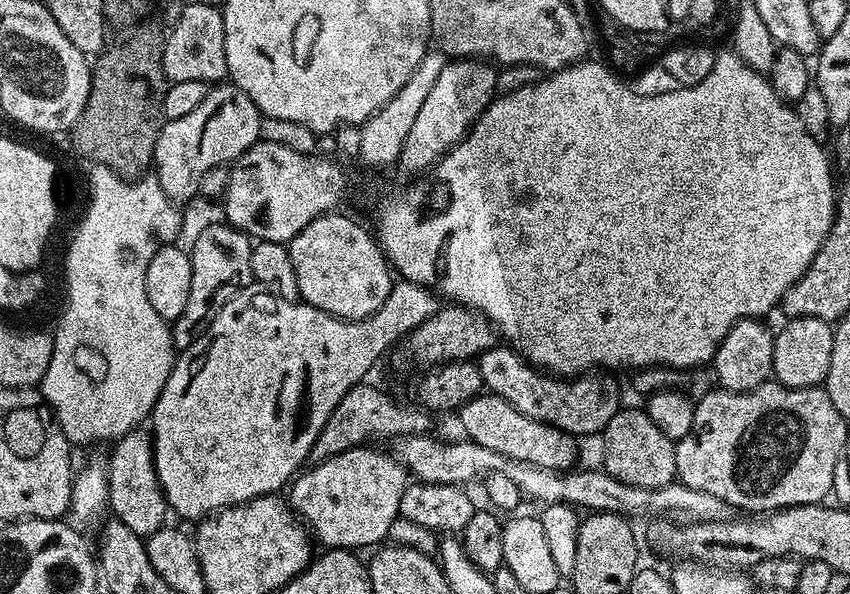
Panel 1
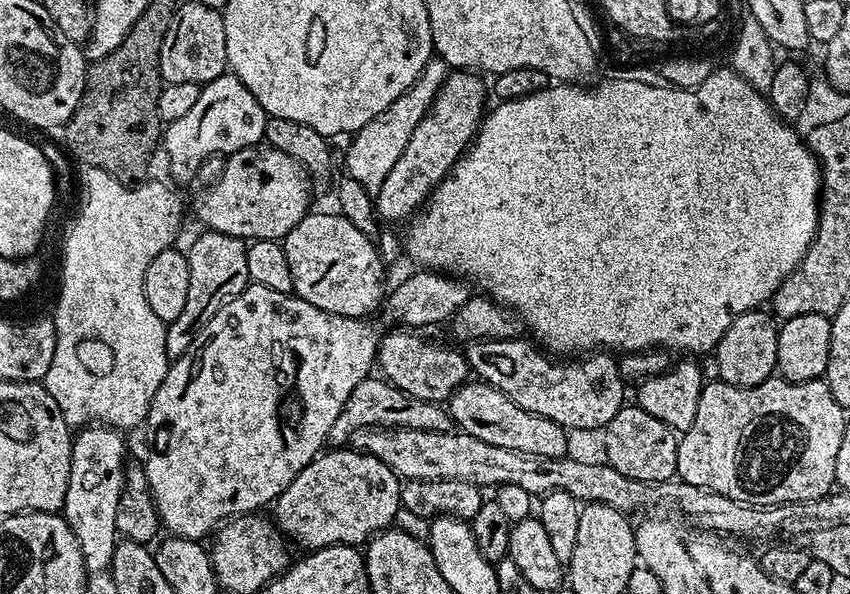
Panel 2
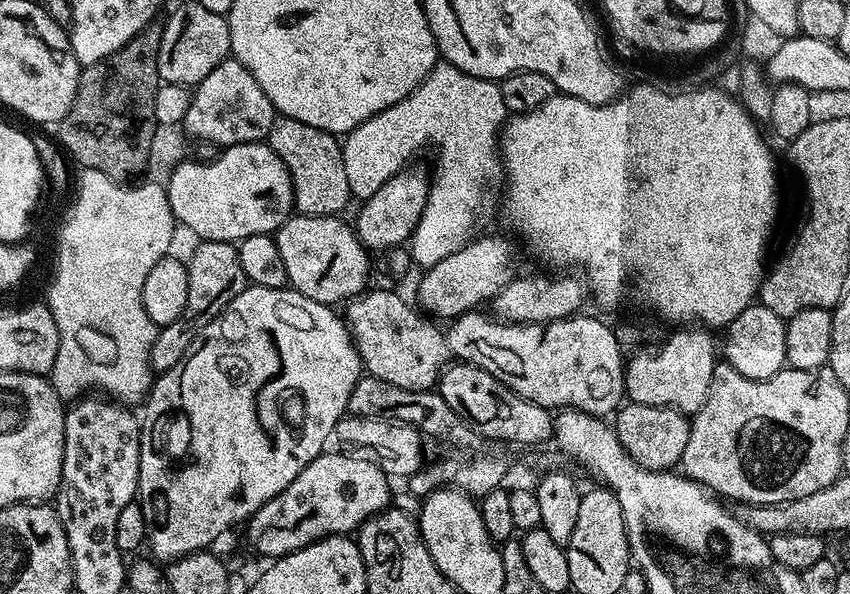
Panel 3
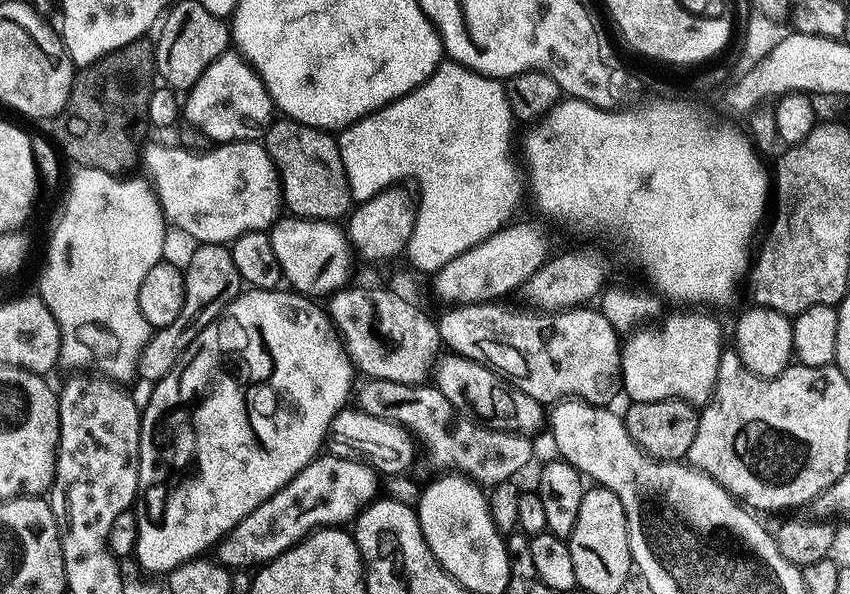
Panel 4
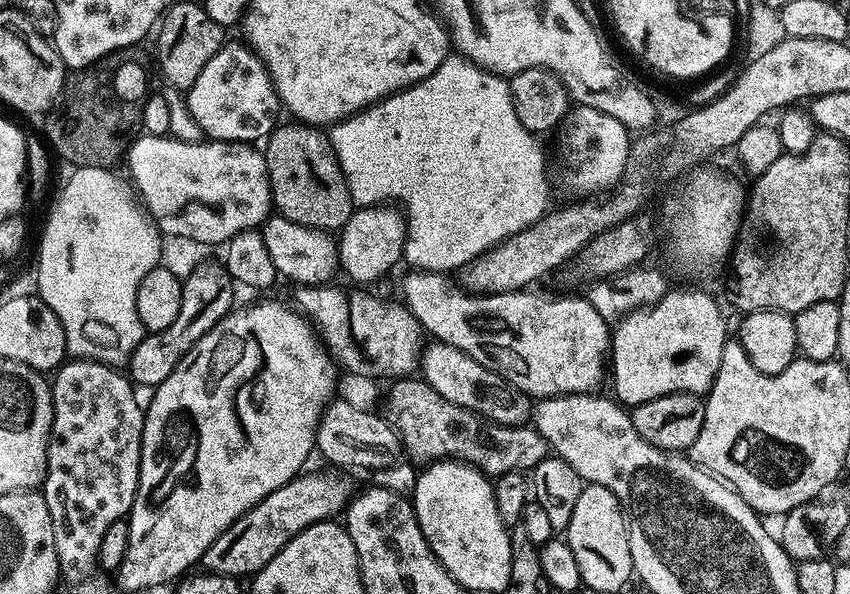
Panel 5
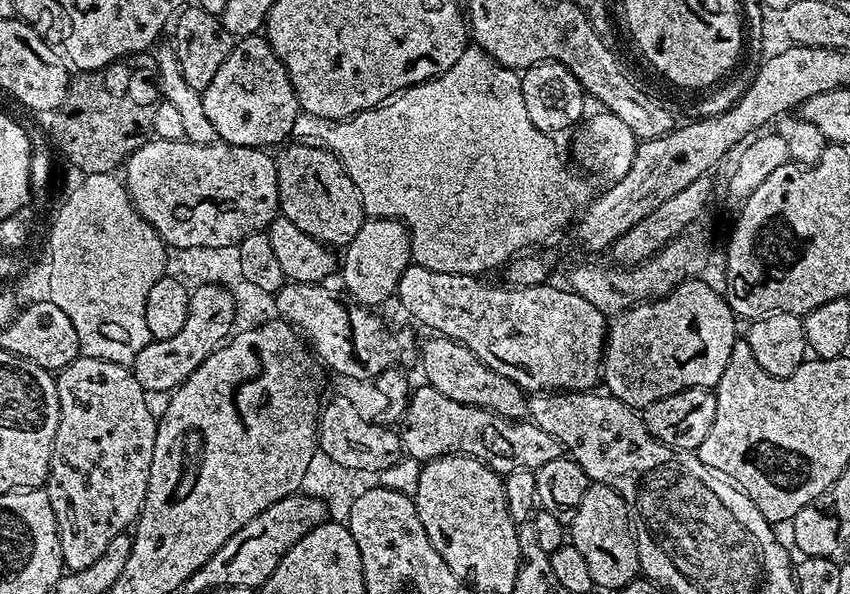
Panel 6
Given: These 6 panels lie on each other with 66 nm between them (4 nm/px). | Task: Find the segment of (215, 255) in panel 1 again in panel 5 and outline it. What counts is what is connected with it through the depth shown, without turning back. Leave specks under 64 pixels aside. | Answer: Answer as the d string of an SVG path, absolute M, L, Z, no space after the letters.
M205 259L196 265L187 277L182 280L182 310L178 310L178 318L170 322L170 326L161 332L150 332L140 341L140 345L132 352L126 365L127 375L133 385L145 384L148 390L155 389L157 384L166 382L170 374L187 357L188 351L234 307L232 299L238 291L231 273L223 263Z

